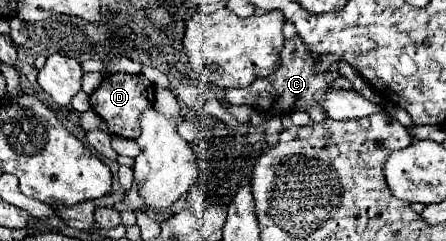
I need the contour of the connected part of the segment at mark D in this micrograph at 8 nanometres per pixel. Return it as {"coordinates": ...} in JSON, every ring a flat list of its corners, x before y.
{"coordinates":[[111,73,91,93,91,107,95,113,99,113,103,117,111,135,137,139,137,135,141,133,139,117,143,111,147,111,153,105,153,97,155,97,155,87,145,75,141,75,141,73,137,73,137,75]]}

